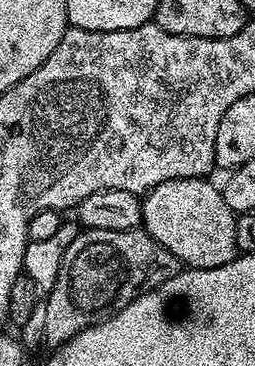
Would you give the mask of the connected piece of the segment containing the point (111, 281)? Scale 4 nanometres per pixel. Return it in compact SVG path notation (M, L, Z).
M144 227L131 230L78 231L75 242L67 246L59 266L59 278L47 294L46 345L60 346L75 334L93 324L108 320L123 306L135 302L143 294L158 288L163 282L175 278L183 265L171 250L159 246Z

